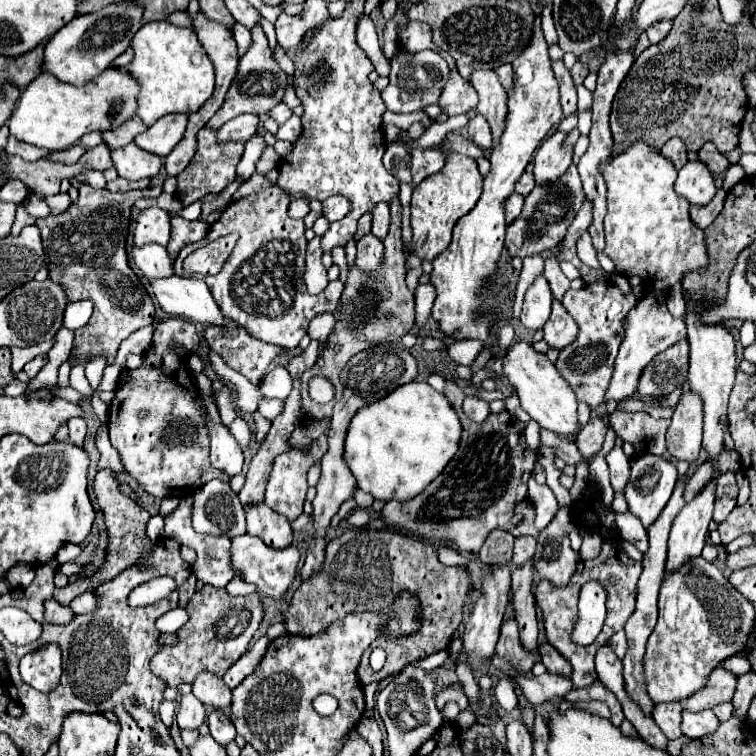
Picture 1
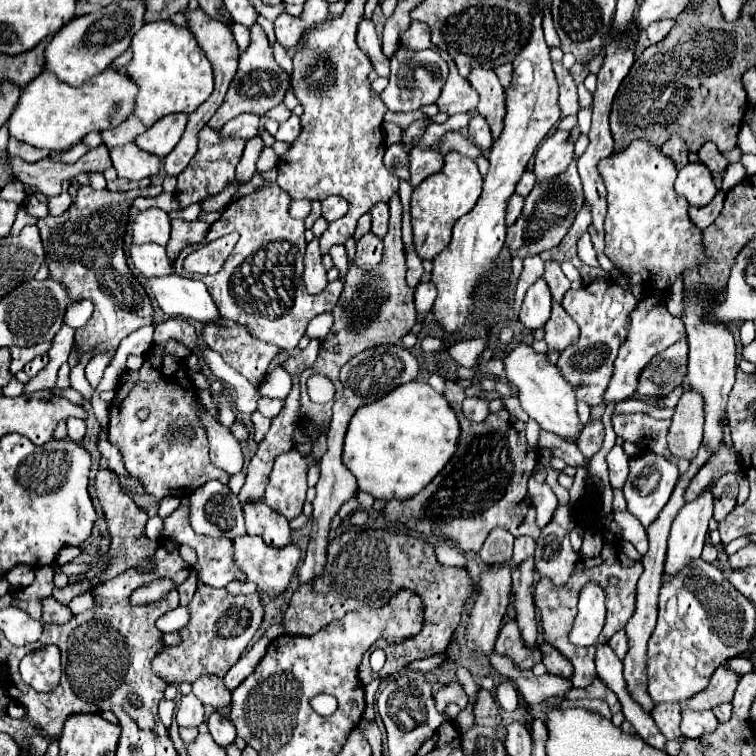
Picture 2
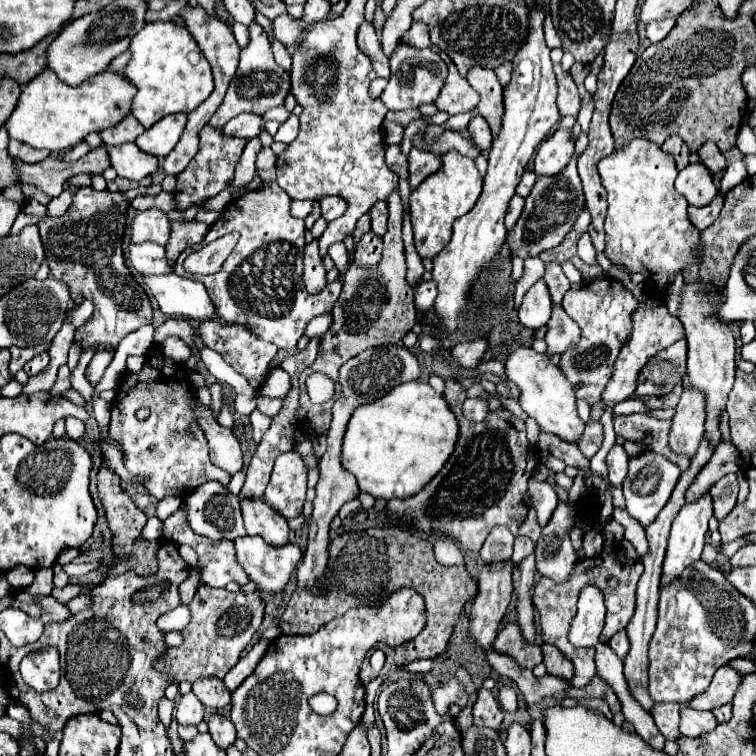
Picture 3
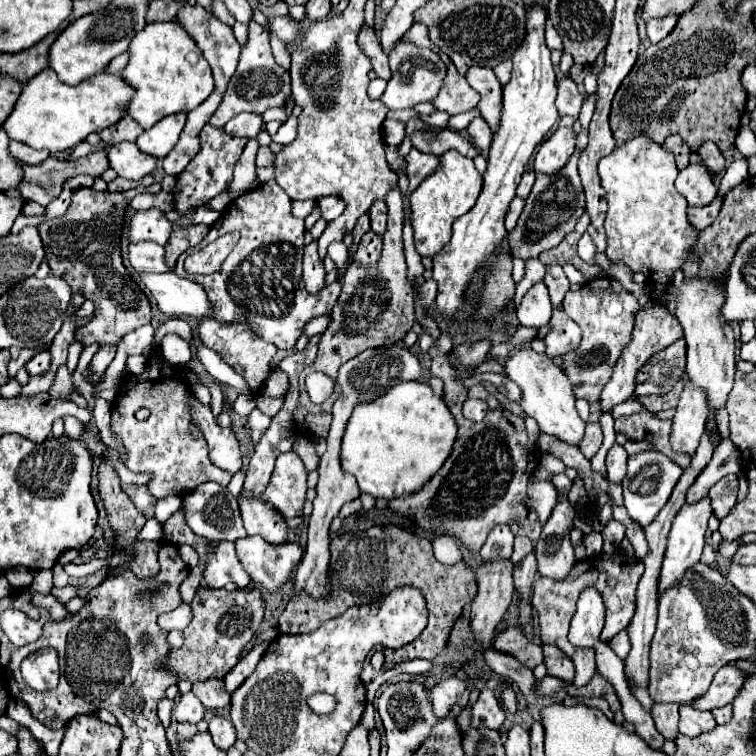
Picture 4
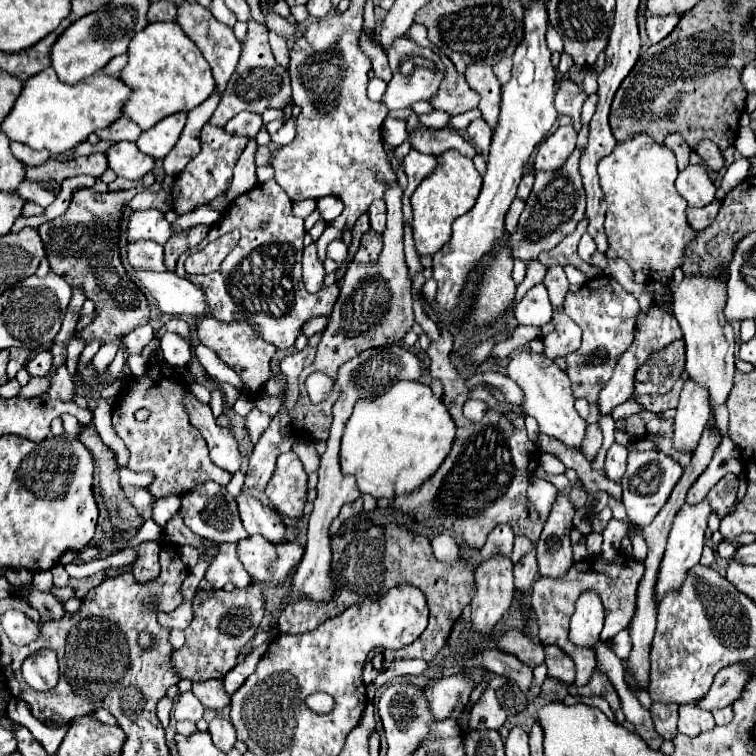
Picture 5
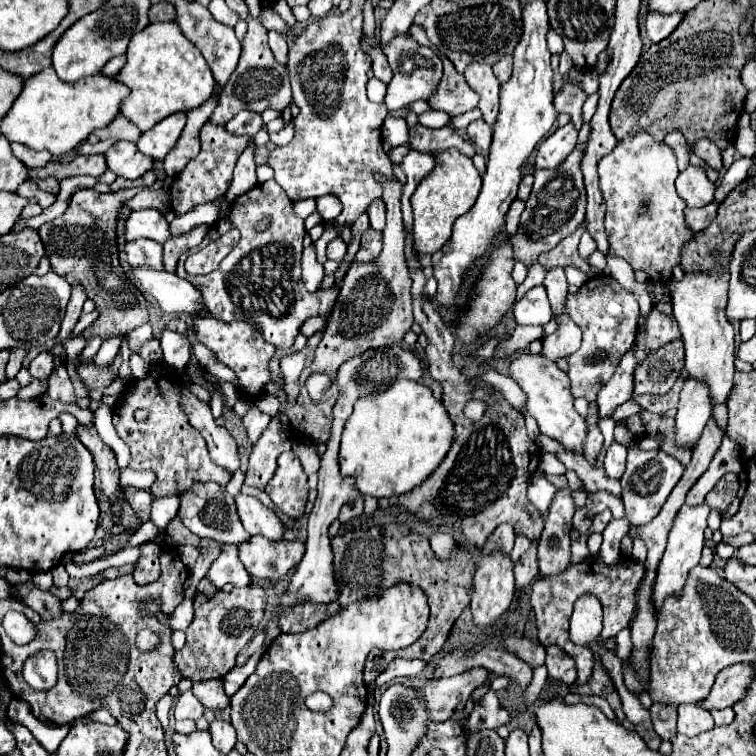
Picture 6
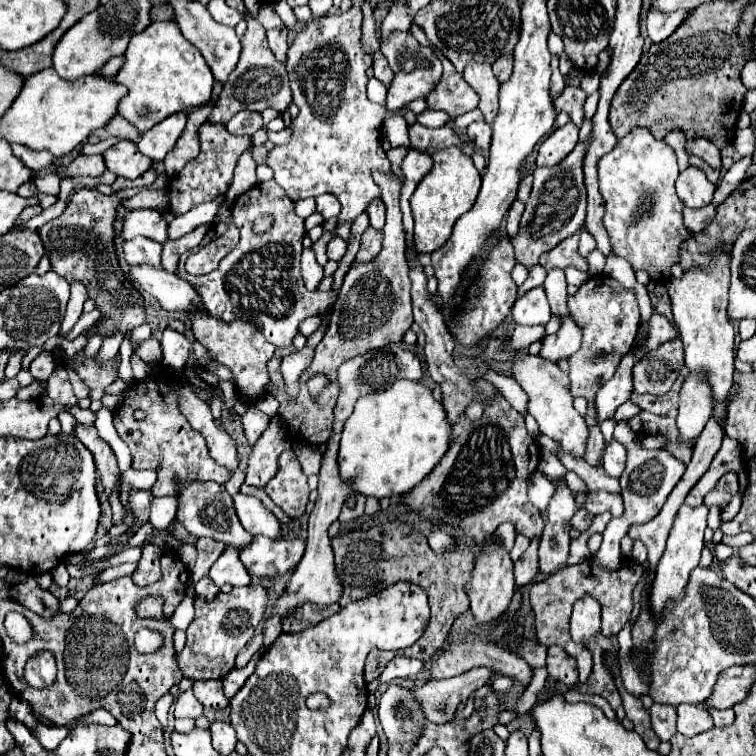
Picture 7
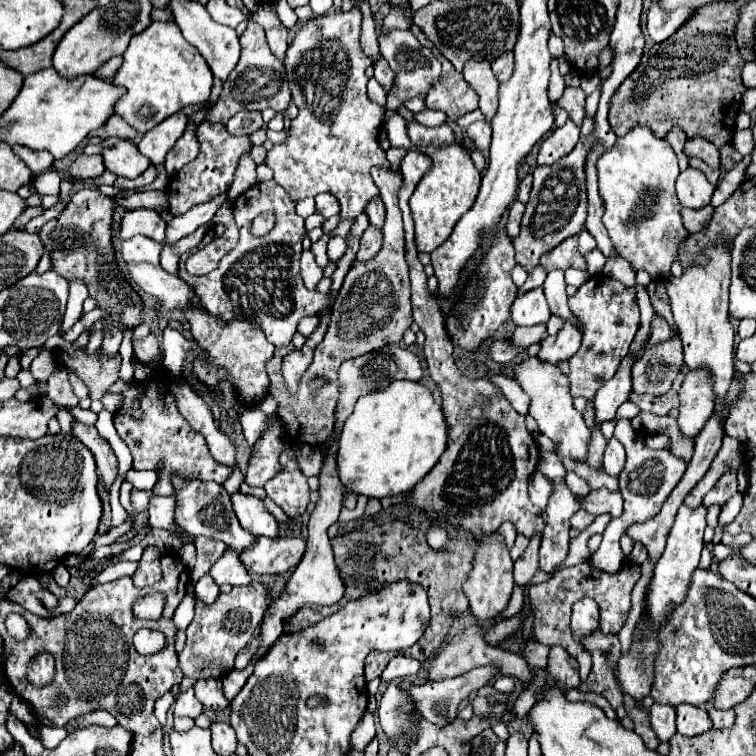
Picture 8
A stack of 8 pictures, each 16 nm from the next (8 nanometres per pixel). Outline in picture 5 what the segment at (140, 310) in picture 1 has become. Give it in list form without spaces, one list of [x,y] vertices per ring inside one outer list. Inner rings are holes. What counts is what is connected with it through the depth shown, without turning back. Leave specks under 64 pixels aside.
[[[80,188],[76,190],[66,214],[50,222],[44,222],[38,228],[52,272],[56,272],[56,276],[64,276],[64,280],[68,280],[68,284],[74,290],[80,288],[86,294],[86,298],[90,298],[96,304],[96,318],[76,334],[76,338],[84,340],[86,344],[90,344],[92,340],[100,340],[102,344],[120,340],[128,332],[150,322],[148,300],[140,292],[140,288],[132,284],[120,260],[118,238],[122,210],[130,202],[124,200],[126,192],[136,192],[136,188],[124,190],[122,194],[102,194],[90,188]],[[96,214],[100,214],[100,218],[96,218]]]

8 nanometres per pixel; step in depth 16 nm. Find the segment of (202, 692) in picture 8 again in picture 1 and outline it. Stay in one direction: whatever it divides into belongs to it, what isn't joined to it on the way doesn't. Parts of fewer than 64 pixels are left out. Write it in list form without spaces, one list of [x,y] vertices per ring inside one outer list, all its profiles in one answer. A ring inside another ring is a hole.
[[[200,672],[192,684],[192,694],[204,704],[212,708],[226,708],[232,702],[230,688],[222,678],[212,676],[212,672]]]

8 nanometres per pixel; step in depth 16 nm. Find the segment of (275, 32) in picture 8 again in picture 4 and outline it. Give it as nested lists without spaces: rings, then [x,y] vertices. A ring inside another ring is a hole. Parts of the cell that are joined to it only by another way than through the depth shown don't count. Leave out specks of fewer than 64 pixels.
[[[272,34],[272,38],[270,38],[270,44],[272,44],[272,50],[274,50],[276,62],[278,62],[282,68],[290,70],[290,52],[288,52],[286,44],[284,44],[282,40],[278,40],[274,34]]]

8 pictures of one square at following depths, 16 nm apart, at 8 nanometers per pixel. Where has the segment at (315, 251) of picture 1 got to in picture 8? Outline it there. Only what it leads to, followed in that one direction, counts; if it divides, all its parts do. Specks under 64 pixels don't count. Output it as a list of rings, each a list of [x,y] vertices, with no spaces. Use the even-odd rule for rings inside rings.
[[[304,250],[304,252],[302,252],[300,274],[302,274],[304,286],[306,286],[308,290],[314,290],[314,288],[318,286],[318,282],[322,280],[322,268],[316,264],[312,250]]]

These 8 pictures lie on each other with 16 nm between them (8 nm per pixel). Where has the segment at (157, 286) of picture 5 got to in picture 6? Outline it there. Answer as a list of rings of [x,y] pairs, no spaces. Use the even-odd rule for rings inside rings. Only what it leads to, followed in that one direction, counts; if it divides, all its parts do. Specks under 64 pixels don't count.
[[[134,268],[134,278],[142,284],[146,292],[150,292],[158,300],[162,312],[190,314],[190,316],[206,314],[206,304],[200,288],[176,276],[174,272]]]

